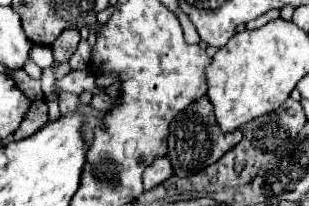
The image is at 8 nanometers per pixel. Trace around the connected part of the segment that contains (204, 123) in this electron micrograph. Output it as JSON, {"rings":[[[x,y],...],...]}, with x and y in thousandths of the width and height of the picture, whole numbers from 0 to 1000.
{"rings":[[[650,471],[644,490],[618,500],[599,539],[586,539],[560,587],[553,587],[553,655],[547,655],[547,782],[560,801],[560,830],[573,859],[612,859],[657,811],[709,782],[741,723],[754,723],[780,684],[780,636],[754,646],[722,646],[696,587],[689,519],[670,490],[670,471]]]}

